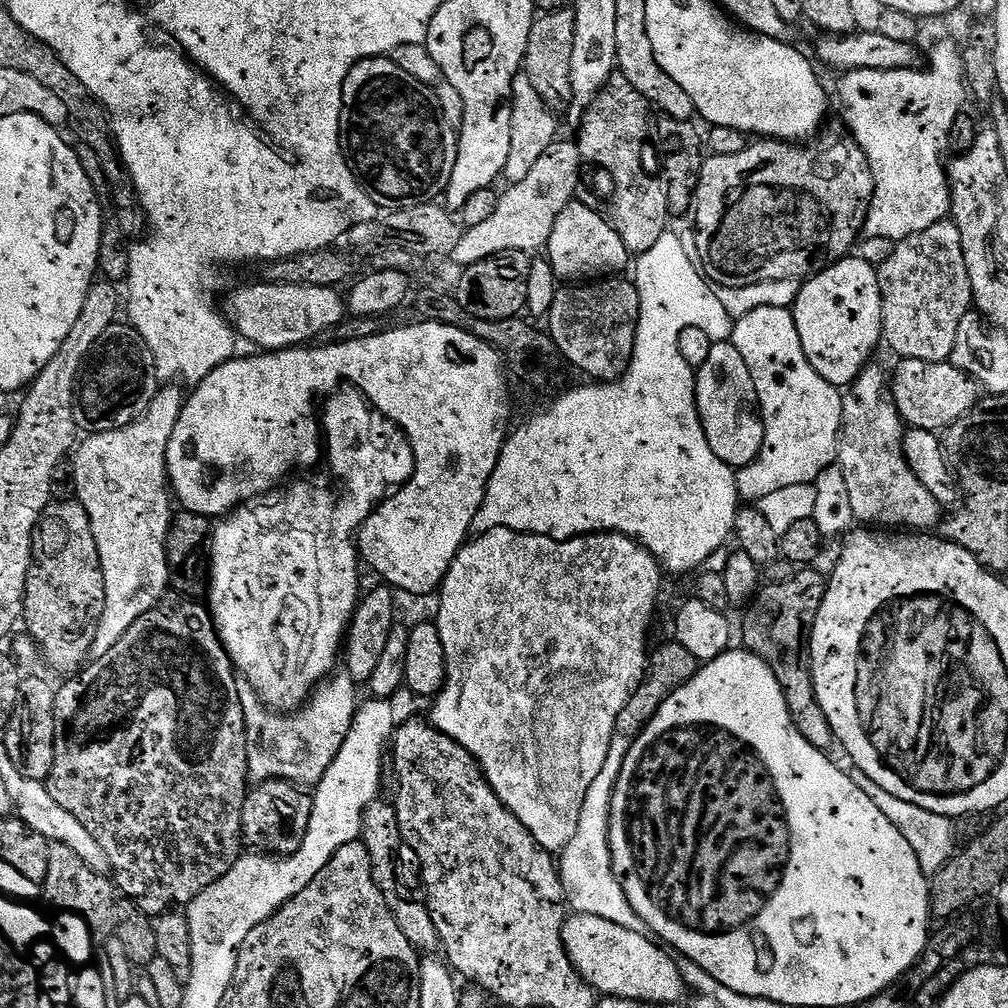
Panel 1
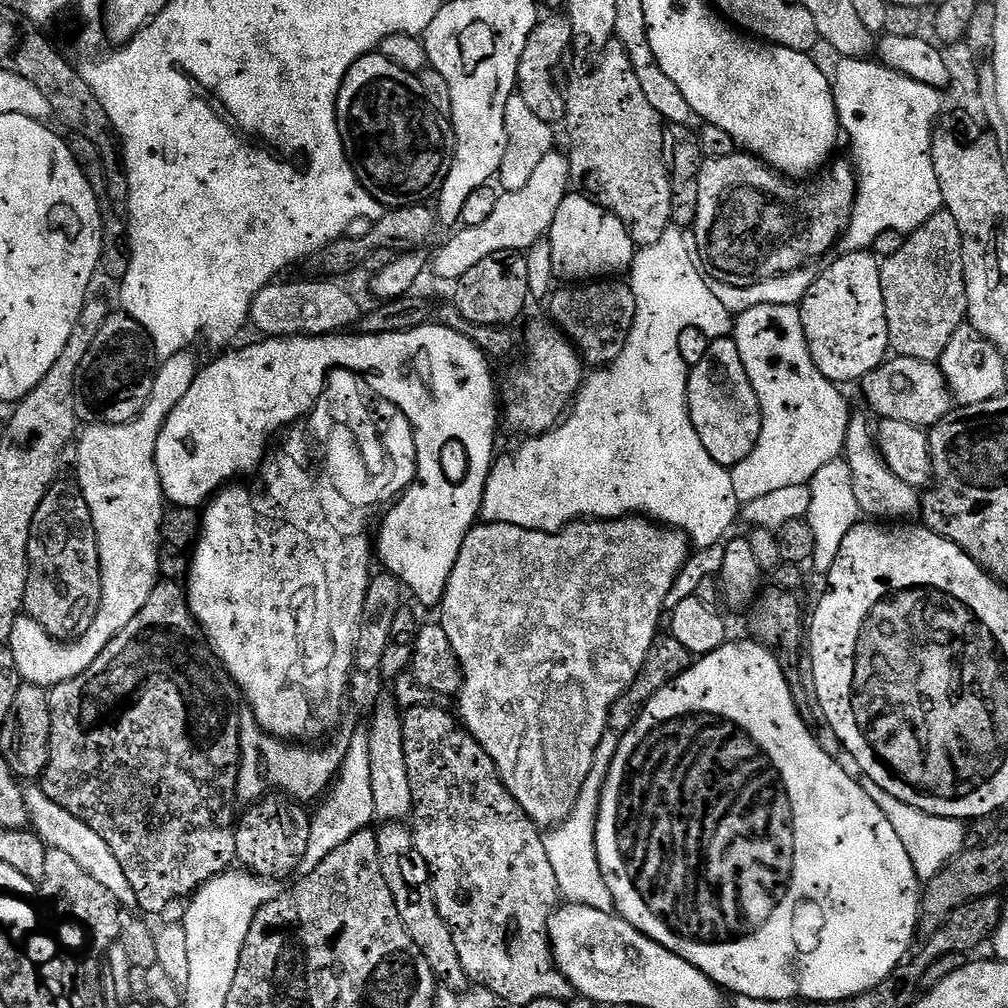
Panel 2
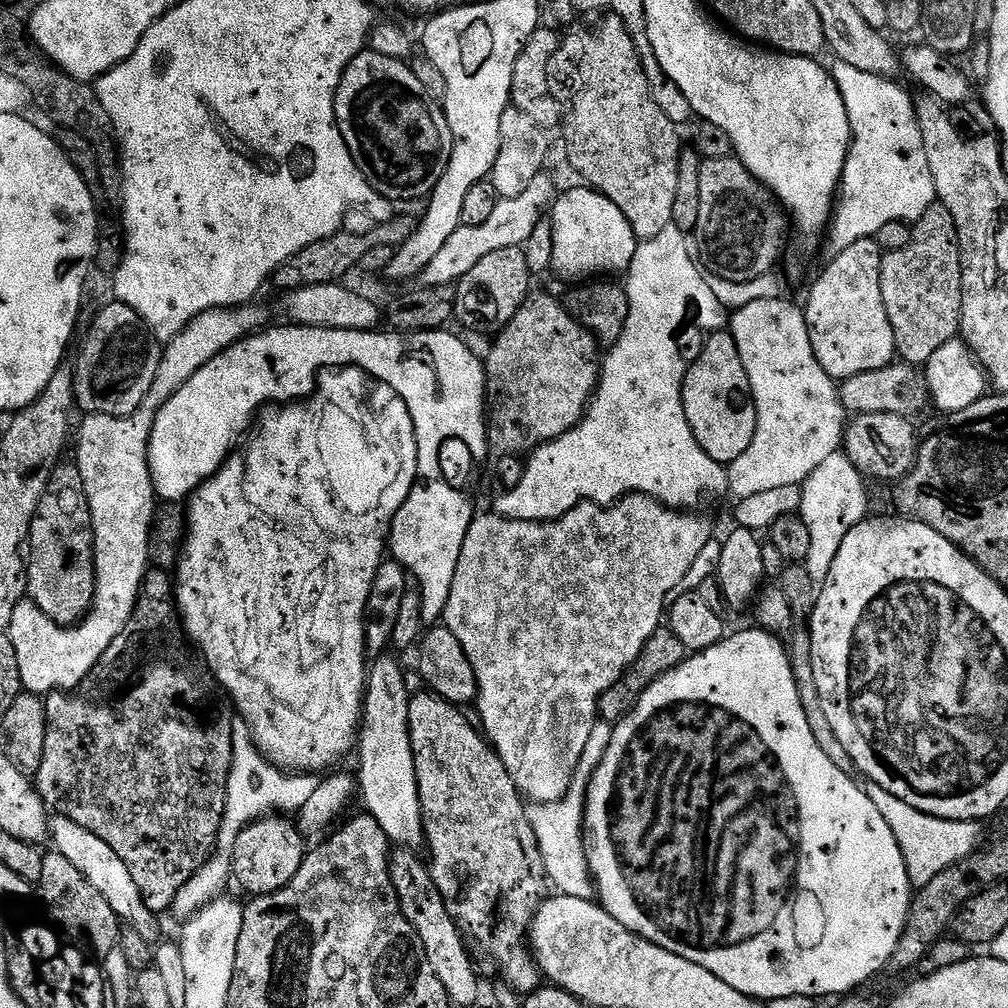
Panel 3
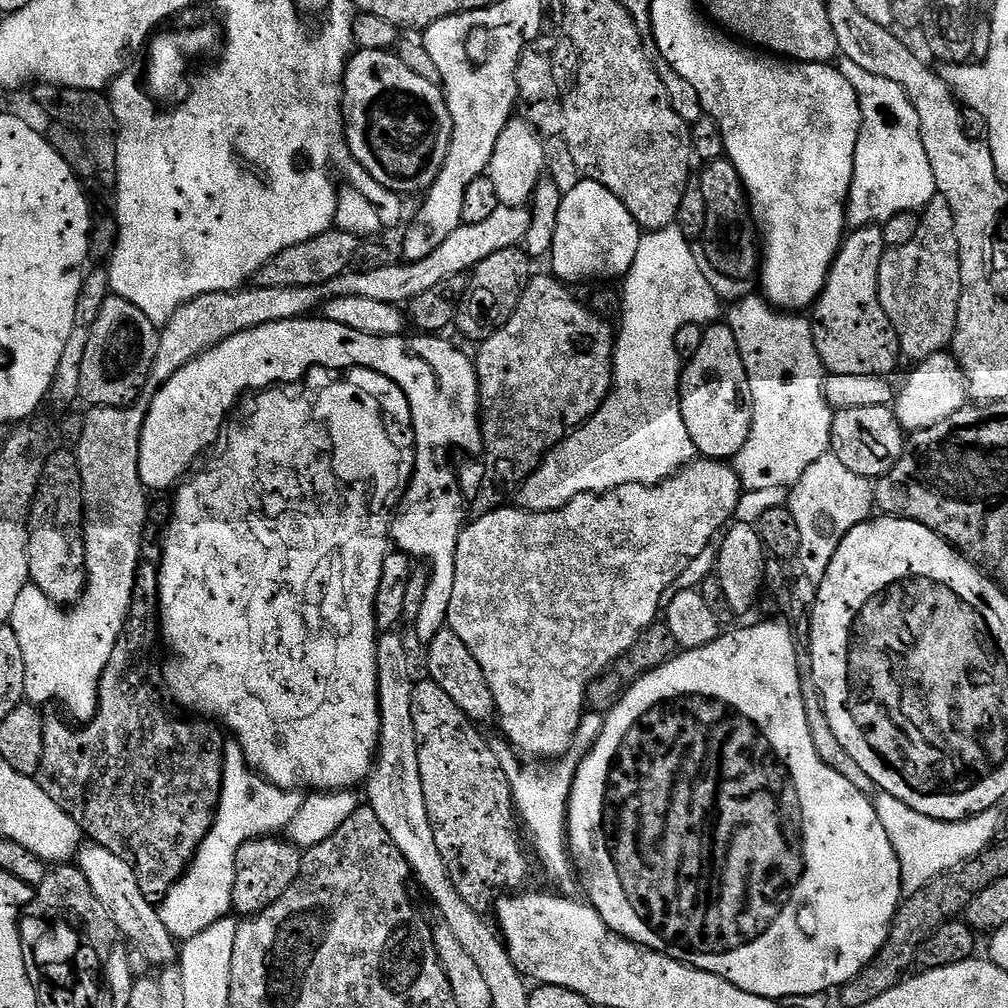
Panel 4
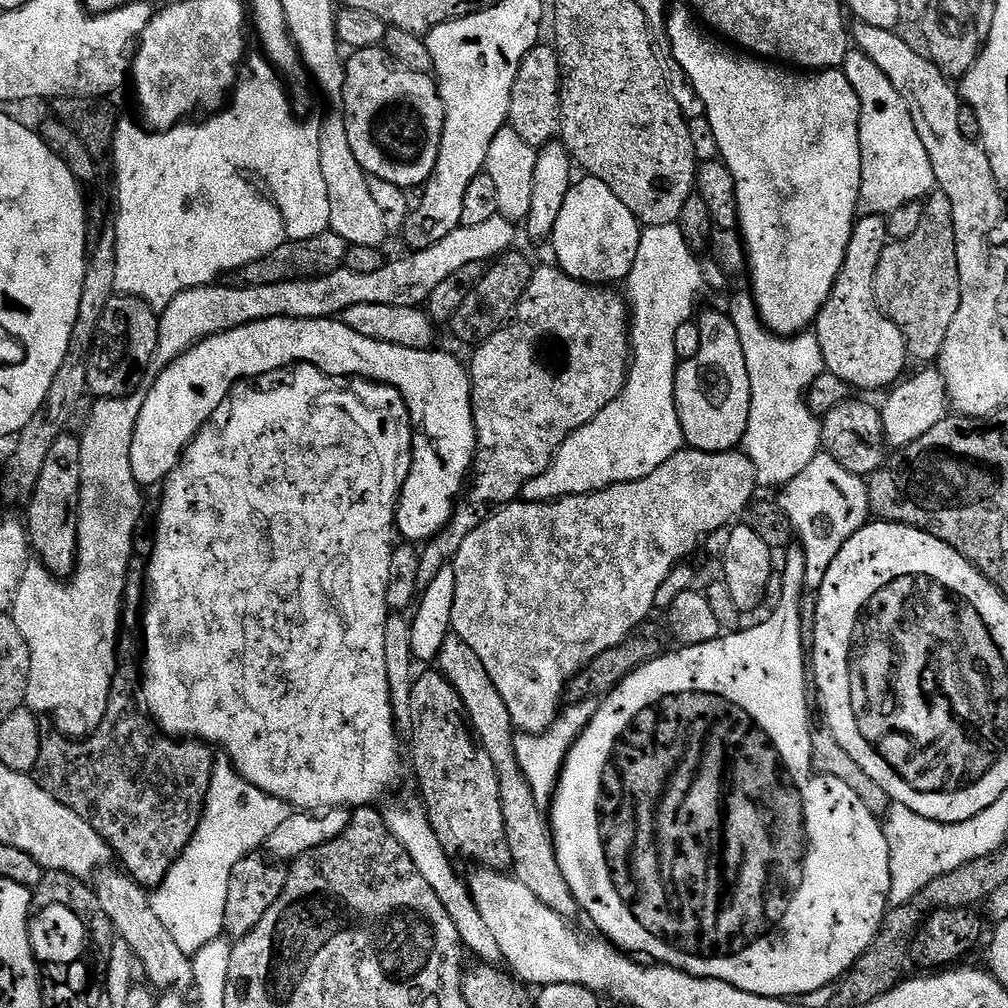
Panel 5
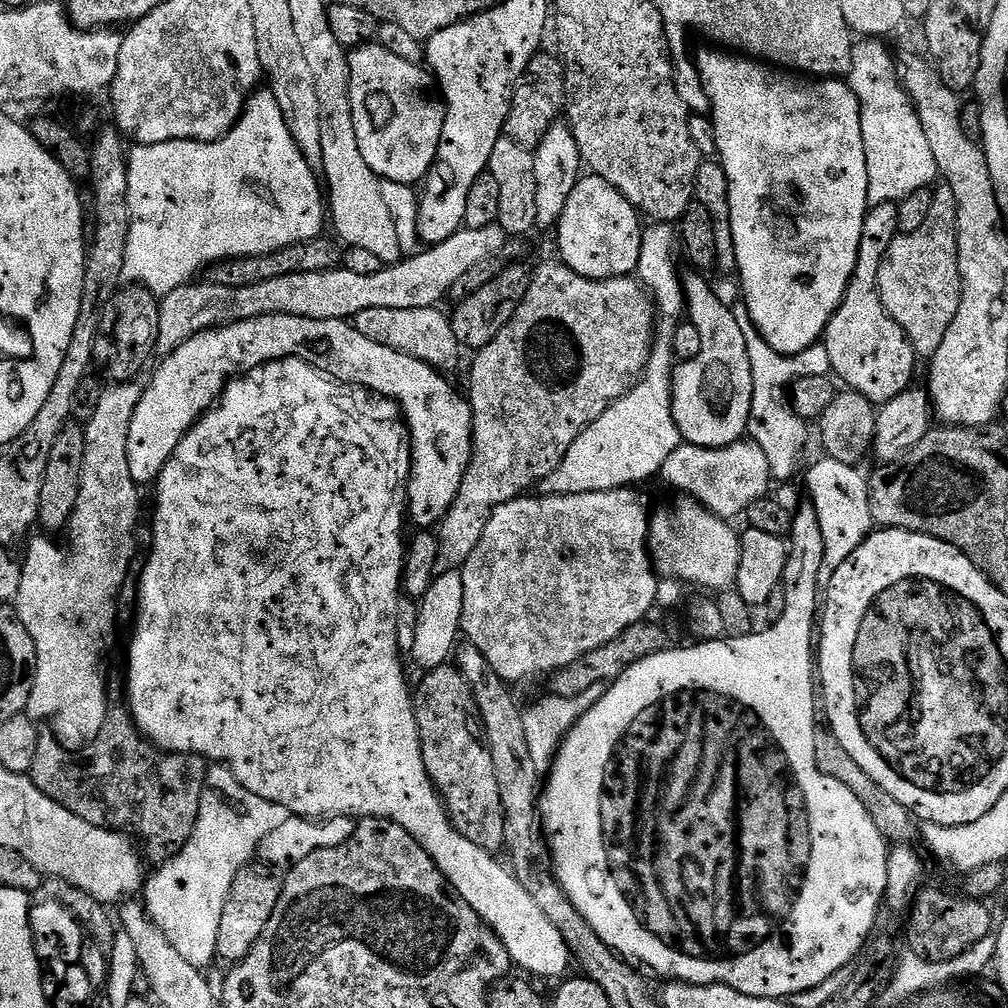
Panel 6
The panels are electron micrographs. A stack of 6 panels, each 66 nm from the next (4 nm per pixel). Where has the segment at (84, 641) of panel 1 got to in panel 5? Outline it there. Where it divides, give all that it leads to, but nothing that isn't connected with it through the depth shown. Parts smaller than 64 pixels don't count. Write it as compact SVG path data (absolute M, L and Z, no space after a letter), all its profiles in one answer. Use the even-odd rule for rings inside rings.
M65 434L50 446L46 462L42 462L42 474L38 474L36 488L27 505L26 527L30 548L57 578L71 577L76 571L78 546L78 514L80 513L80 487L82 486L82 446L75 435Z

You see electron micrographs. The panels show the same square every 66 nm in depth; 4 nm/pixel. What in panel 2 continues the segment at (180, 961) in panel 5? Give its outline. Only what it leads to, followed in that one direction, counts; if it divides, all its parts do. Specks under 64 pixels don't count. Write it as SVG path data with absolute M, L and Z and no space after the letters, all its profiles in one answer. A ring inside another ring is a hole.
M28 786L23 789L24 801L28 807L28 818L31 827L37 836L44 841L48 848L54 850L63 850L69 858L74 858L86 874L91 874L114 898L119 902L121 909L132 910L136 908L136 899L134 898L134 886L130 886L130 881L126 879L126 870L122 870L118 858L114 858L114 850L106 846L106 842L97 832L90 830L86 822L74 818L70 810L62 810L58 802L54 802L47 796L40 786Z

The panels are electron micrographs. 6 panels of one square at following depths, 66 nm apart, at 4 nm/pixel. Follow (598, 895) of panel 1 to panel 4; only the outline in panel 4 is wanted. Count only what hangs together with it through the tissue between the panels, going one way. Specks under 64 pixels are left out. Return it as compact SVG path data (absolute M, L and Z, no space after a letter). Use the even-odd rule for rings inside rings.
M590 710L580 721L579 730L573 736L573 743L569 748L569 755L561 757L552 767L551 772L538 770L536 766L522 772L519 764L521 761L509 749L497 749L496 757L499 765L502 766L503 773L506 774L507 781L510 782L513 804L517 809L517 815L521 823L525 826L534 838L534 846L539 860L544 863L544 868L548 871L548 876L552 880L557 880L560 884L568 884L572 880L574 873L574 860L568 850L568 800L575 788L576 775L583 765L583 759L591 751L596 740L599 740L602 726L606 723L605 717L595 711Z

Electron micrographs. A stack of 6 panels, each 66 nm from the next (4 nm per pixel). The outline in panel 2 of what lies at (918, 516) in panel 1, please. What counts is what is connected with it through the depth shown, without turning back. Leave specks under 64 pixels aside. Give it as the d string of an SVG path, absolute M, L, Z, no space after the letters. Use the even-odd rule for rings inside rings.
M853 415L848 422L848 437L844 443L843 455L850 466L850 474L854 478L854 498L858 498L858 506L865 517L875 518L880 522L900 522L921 511L922 496L917 489L910 487L894 470L886 466L880 457L878 436L864 416Z

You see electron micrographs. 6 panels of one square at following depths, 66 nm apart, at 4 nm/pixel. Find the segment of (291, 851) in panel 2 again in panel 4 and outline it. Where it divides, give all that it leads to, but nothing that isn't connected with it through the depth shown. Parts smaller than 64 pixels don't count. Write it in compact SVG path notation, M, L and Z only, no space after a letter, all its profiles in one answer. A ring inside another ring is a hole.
M278 836L260 837L244 843L235 855L234 890L231 891L232 909L239 917L256 915L282 898L301 872L303 855L287 840Z

